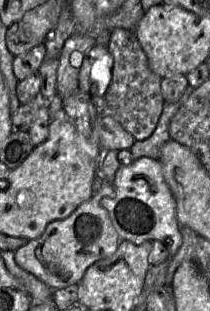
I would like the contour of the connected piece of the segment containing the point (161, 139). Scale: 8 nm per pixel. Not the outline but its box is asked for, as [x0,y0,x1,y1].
[129,85,194,160]

